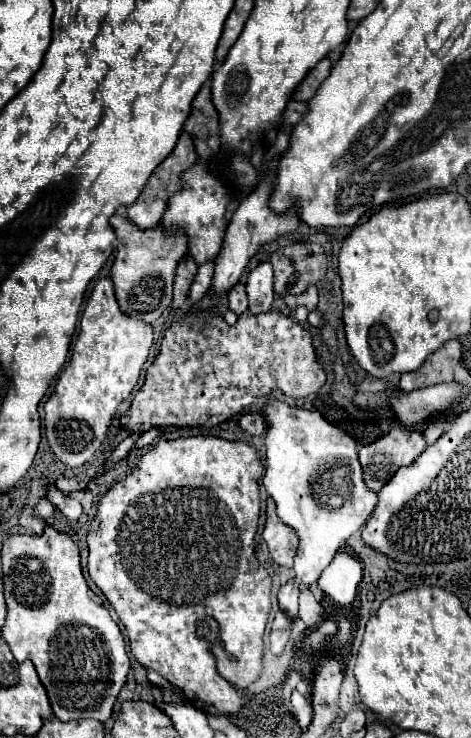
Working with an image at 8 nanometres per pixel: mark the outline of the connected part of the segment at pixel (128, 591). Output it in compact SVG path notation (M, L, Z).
M191 436L191 438L177 438L177 440L159 440L153 448L147 450L147 454L139 460L137 468L123 478L121 482L117 482L115 486L111 486L99 500L97 506L97 514L89 526L89 534L87 534L87 544L89 544L89 576L91 580L99 586L99 590L107 596L107 600L111 602L111 606L115 608L119 620L125 624L127 634L129 634L129 642L131 642L131 652L137 658L137 662L145 668L153 668L157 670L169 684L177 686L185 698L199 708L205 714L211 716L231 716L237 714L242 706L242 698L236 688L229 684L215 668L215 656L211 654L209 646L205 640L199 640L195 634L197 622L205 620L207 616L215 618L219 622L219 636L223 640L225 650L235 656L235 658L253 658L253 662L239 662L239 676L241 680L247 684L255 682L259 672L262 670L263 662L263 632L265 632L265 624L267 624L267 616L271 610L271 578L265 572L265 568L257 562L255 558L255 532L257 532L257 520L259 520L259 478L263 474L263 460L257 456L257 452L243 444L243 442L227 442L215 436Z

